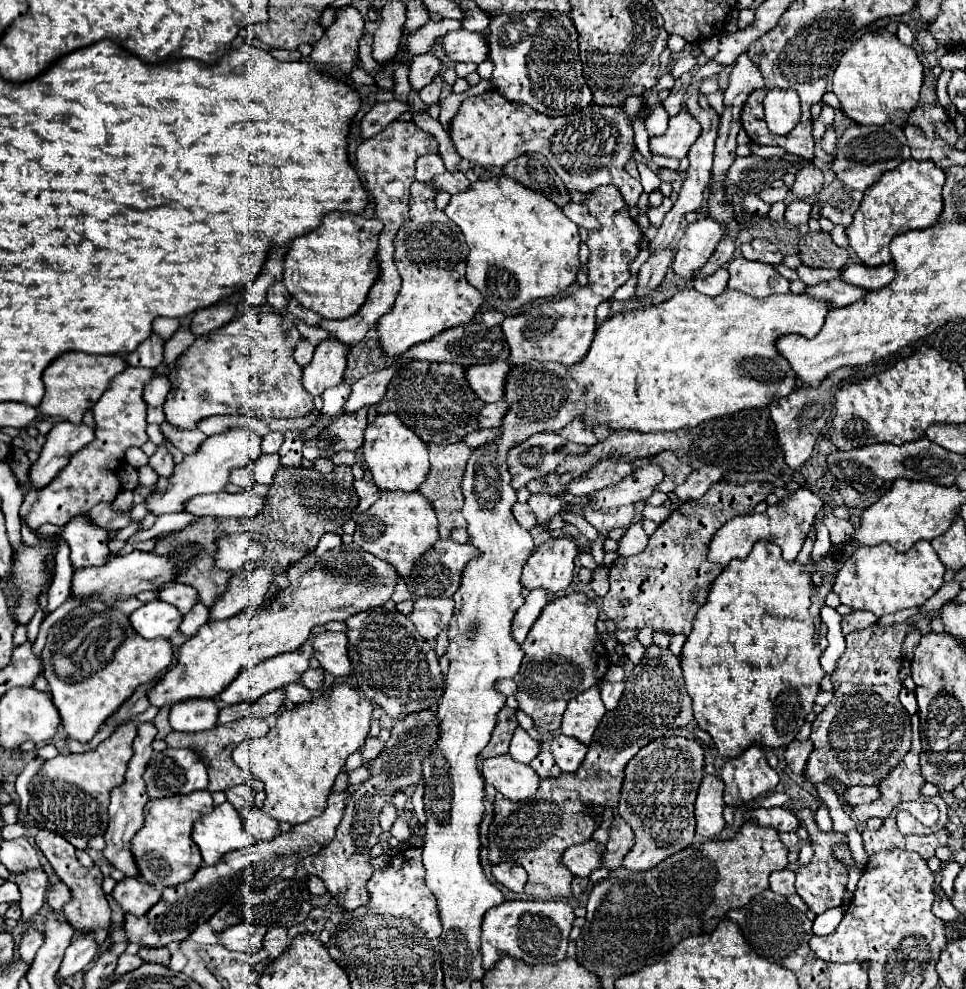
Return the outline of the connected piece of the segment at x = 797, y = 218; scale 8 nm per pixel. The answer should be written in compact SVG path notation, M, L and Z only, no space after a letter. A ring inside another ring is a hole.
M792 201L792 203L786 207L784 219L786 219L788 225L798 227L798 225L808 223L810 211L812 211L812 205L810 205L810 203L806 203L806 201Z

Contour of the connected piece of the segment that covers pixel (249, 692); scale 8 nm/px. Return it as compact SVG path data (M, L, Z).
M306 641L302 649L294 653L276 655L270 661L262 661L262 665L254 665L252 669L242 671L230 687L226 687L220 699L226 705L234 703L254 703L264 693L276 691L292 681L300 681L300 675L308 669L308 659L312 657L312 641Z

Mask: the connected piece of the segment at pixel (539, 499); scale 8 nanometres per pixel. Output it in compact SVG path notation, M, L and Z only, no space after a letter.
M534 493L528 499L528 505L536 513L540 527L544 527L550 517L554 517L556 513L560 513L560 509L564 505L578 505L578 503L580 503L580 497L574 497L570 493L558 493L558 495Z

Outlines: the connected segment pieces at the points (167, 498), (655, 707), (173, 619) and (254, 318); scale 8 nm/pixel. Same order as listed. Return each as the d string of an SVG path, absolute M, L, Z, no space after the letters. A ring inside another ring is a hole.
M232 427L224 433L218 435L210 435L200 447L198 453L194 455L186 455L184 461L180 465L174 467L170 485L166 491L158 493L154 499L148 501L148 509L156 515L162 513L174 513L174 511L182 511L184 503L200 493L220 493L226 489L226 485L230 483L230 473L238 467L246 467L252 461L256 461L262 451L260 451L260 441L262 437L256 435L250 429L244 427Z
M652 645L632 673L638 673L638 677L634 677L634 681L624 681L624 695L618 707L608 711L598 725L594 733L598 739L592 739L588 745L580 771L542 779L536 795L526 801L512 803L496 793L494 819L488 827L488 861L492 865L502 861L522 865L528 873L528 895L534 899L562 899L572 895L570 883L574 875L560 863L562 853L570 845L584 843L592 837L598 827L594 819L598 809L614 811L618 807L624 767L638 749L652 739L670 735L672 729L694 721L690 695L682 681L680 661L670 653L670 649L664 651ZM592 747L598 753L592 753Z
M160 599L152 603L144 603L140 609L136 609L130 615L130 623L134 625L134 631L142 635L144 639L156 639L164 637L168 639L180 625L182 615L174 605L164 603Z
M276 311L244 313L230 321L222 329L196 337L196 341L178 357L176 369L170 375L172 389L164 403L166 421L182 429L194 429L196 421L210 415L250 415L250 417L302 417L314 409L310 393L302 387L302 367L294 361L292 351L300 333L294 327L292 317Z

